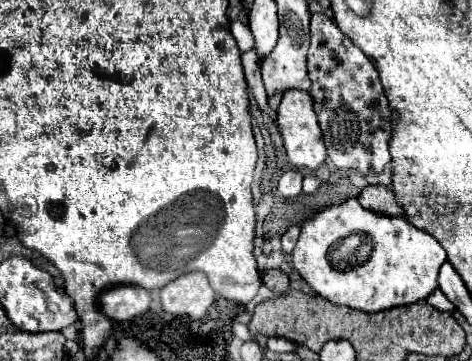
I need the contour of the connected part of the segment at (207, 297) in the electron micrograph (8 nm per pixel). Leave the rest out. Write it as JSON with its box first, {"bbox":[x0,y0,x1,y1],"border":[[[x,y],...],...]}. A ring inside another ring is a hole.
{"bbox":[159,271,215,319],"border":[[[199,271],[179,275],[159,291],[159,297],[167,313],[187,315],[191,319],[201,319],[215,301],[207,277]]]}

